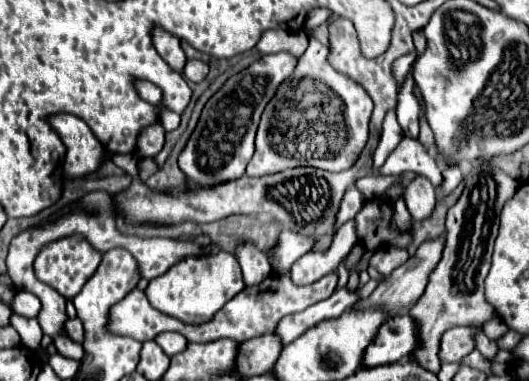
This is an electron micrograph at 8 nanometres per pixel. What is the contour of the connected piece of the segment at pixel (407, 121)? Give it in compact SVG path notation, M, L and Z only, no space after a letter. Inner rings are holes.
M409 71L401 85L399 103L397 103L397 121L407 137L419 135L419 115L421 115L421 103L415 95L415 79Z

